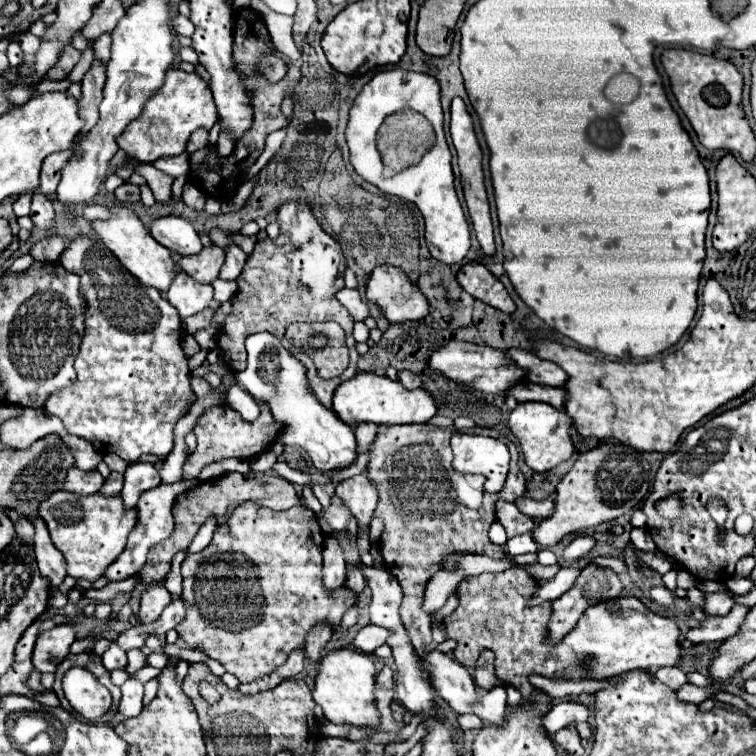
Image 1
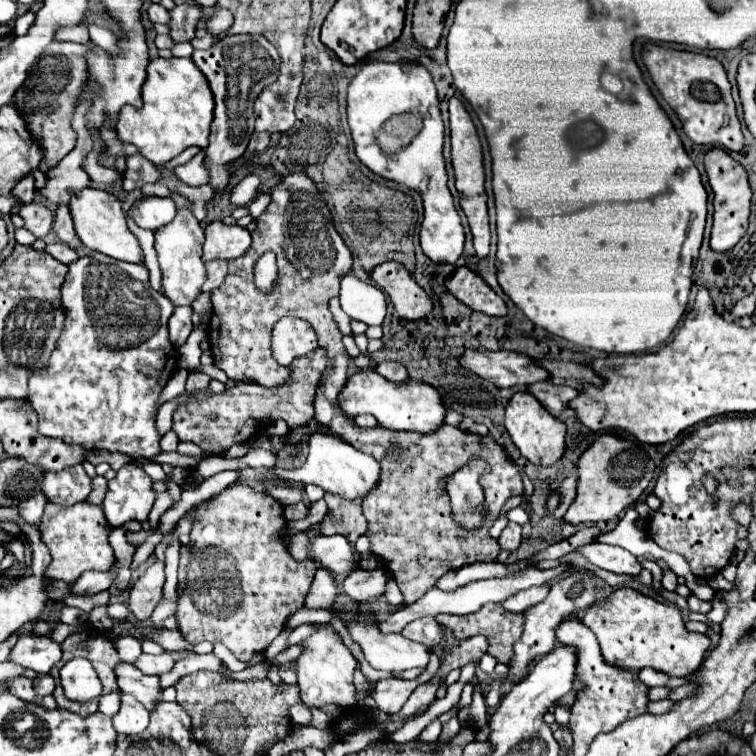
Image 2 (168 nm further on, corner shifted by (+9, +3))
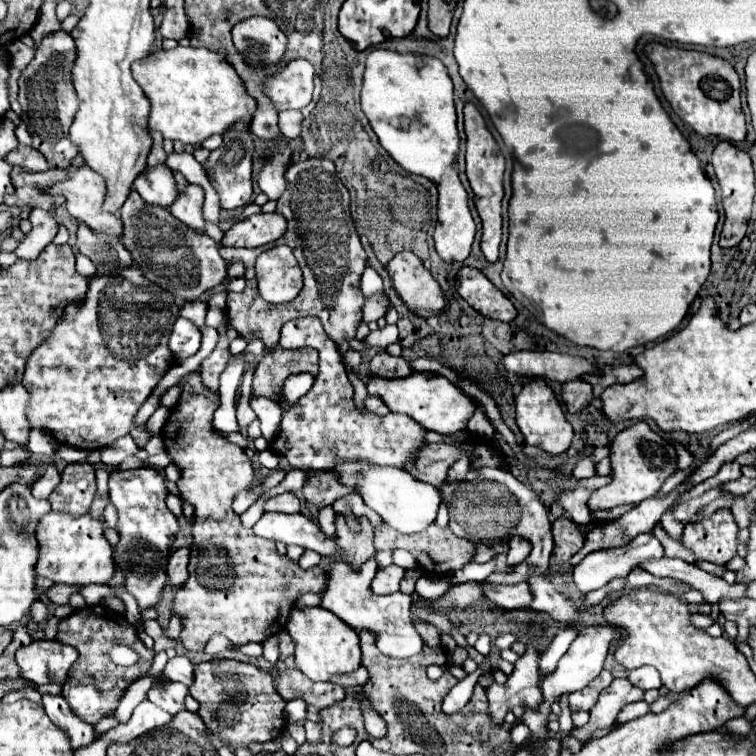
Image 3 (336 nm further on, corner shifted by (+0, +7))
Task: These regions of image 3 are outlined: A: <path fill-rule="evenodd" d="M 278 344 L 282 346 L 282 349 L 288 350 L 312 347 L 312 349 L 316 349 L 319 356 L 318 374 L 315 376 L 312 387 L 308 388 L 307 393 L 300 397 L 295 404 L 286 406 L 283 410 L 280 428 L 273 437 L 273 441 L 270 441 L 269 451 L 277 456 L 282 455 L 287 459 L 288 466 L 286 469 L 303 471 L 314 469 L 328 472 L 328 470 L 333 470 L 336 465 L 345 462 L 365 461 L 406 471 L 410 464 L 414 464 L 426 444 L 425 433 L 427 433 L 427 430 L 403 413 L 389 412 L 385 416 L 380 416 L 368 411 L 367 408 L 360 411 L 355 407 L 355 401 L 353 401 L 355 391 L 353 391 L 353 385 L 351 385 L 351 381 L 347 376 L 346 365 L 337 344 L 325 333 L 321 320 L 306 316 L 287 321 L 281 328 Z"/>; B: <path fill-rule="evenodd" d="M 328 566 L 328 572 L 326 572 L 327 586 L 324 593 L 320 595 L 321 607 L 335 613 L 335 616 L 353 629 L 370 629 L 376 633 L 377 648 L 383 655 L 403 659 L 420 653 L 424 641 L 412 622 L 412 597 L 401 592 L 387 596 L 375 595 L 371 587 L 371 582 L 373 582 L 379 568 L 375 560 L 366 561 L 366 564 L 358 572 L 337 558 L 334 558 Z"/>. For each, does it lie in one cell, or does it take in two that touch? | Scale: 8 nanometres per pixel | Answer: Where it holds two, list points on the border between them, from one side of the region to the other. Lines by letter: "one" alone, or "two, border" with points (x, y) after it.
A: one
B: one

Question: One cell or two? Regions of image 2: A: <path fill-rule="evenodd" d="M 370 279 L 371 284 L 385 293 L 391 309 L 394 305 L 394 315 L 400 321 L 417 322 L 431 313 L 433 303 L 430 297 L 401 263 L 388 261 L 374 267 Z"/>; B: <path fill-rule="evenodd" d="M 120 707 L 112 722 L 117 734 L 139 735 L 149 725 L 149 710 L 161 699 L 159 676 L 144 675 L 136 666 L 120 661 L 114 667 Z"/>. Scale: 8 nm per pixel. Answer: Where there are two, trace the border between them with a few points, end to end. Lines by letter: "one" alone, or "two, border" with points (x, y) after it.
A: one
B: two, border (120, 692), (132, 694), (148, 710)

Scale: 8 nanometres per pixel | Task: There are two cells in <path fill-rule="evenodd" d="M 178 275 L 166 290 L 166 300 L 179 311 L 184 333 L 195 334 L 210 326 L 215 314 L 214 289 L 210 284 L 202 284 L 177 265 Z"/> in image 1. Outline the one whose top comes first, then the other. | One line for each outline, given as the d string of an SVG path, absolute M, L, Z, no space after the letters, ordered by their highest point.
M177 265L178 275L166 290L166 300L179 311L180 319L201 313L204 308L215 306L214 289L210 284L202 284Z
M214 306L210 308L204 308L201 313L197 313L192 316L187 316L186 319L182 319L184 333L195 334L197 330L203 330L210 326L211 320L215 314Z

